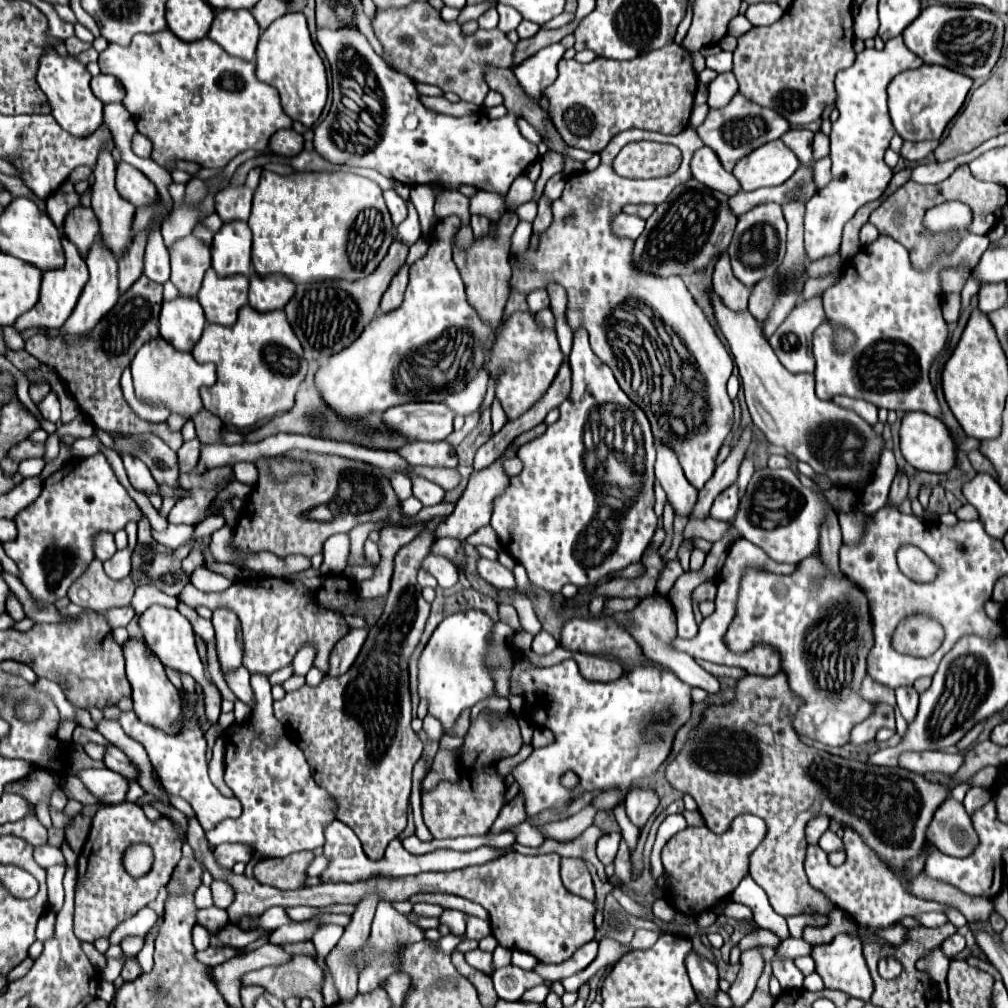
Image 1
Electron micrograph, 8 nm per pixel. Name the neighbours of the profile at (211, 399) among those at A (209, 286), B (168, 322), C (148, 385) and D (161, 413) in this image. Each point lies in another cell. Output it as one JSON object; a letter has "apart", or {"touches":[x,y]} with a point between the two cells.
{"A":{"touches":[233,323]},"B":{"touches":[199,339]},"C":{"touches":[205,385]},"D":"apart"}

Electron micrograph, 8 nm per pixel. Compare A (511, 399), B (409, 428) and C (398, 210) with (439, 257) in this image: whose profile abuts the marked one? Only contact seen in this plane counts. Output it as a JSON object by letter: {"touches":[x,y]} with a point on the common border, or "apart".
{"A":{"touches":[489,359]},"B":{"touches":[412,401]},"C":"apart"}

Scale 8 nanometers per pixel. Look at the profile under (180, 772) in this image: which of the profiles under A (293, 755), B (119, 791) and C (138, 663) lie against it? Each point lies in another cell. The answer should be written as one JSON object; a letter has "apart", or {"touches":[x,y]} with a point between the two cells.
{"A":{"touches":[229,817]},"B":"apart","C":{"touches":[158,726]}}

